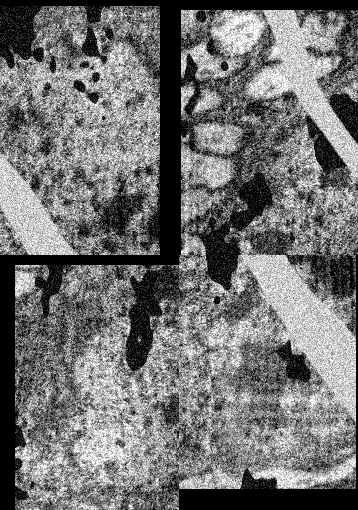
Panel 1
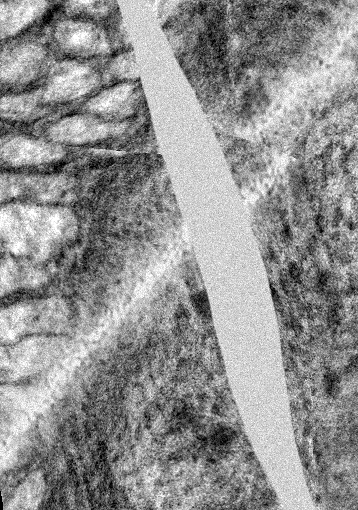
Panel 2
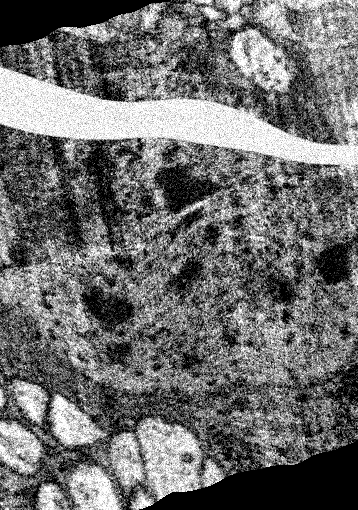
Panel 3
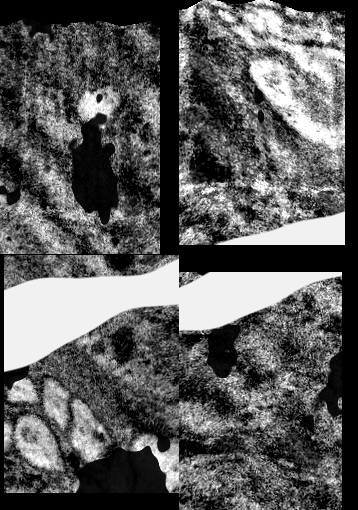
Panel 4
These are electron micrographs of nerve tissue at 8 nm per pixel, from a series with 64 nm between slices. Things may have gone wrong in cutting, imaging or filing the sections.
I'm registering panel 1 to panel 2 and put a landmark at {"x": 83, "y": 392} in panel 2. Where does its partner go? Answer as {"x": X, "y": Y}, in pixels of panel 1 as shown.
{"x": 21, "y": 355}

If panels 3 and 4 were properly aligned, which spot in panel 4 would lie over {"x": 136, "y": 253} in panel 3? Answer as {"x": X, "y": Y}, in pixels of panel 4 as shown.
{"x": 139, "y": 226}

